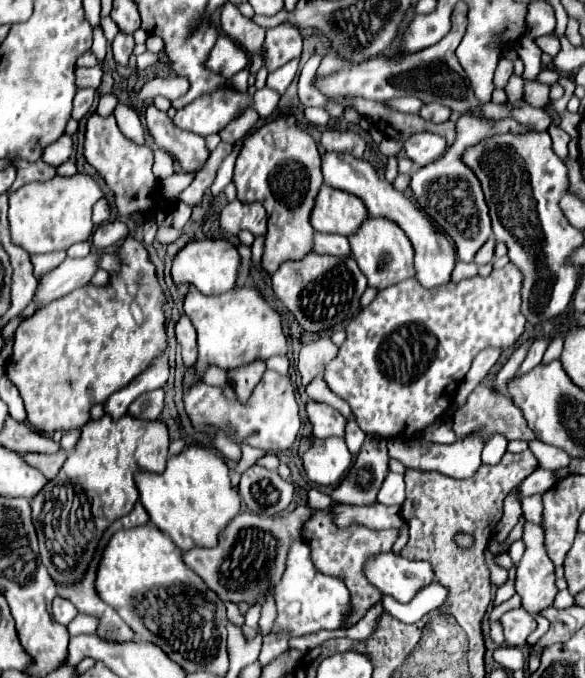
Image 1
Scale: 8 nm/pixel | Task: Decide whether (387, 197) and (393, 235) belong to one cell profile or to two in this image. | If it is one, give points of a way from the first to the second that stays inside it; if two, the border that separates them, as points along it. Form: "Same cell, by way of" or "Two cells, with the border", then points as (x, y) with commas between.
Two cells, with the border (370, 215), (390, 218), (405, 232), (413, 245), (415, 277)

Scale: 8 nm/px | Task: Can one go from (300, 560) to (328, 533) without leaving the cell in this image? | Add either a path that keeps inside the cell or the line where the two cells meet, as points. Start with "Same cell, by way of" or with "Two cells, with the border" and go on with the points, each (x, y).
Two cells, with the border (302, 541), (310, 549), (313, 566), (323, 574), (340, 578), (349, 589), (351, 610), (344, 621), (343, 627)

